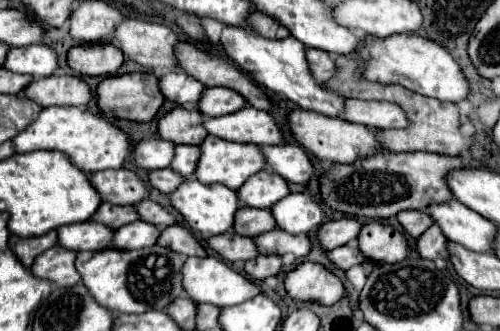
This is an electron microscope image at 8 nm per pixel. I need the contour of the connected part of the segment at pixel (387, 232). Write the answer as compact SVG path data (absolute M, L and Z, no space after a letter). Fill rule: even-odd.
M369 222L361 228L359 248L373 262L395 264L409 256L409 244L403 232L393 226L385 226L379 222Z

